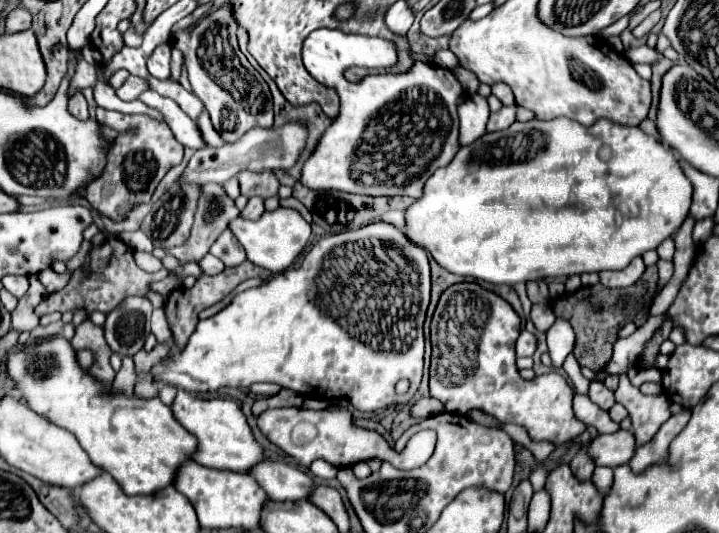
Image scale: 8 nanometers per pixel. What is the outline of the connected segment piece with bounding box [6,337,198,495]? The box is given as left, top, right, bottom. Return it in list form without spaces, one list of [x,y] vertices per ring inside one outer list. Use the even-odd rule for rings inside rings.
[[[52,337],[36,345],[26,345],[18,353],[8,355],[6,369],[10,381],[16,383],[22,401],[32,407],[32,411],[46,415],[48,421],[52,421],[54,425],[60,425],[74,433],[90,459],[104,471],[108,471],[130,495],[154,495],[160,489],[174,485],[178,469],[186,461],[192,461],[192,455],[198,449],[196,437],[184,431],[184,427],[176,421],[172,409],[166,407],[160,399],[144,401],[138,397],[128,399],[124,395],[102,395],[100,383],[94,381],[82,367],[78,367],[76,351],[64,337]]]

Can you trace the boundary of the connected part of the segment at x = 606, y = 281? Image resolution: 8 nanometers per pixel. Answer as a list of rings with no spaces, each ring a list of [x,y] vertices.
[[[636,257],[624,269],[618,269],[618,271],[602,271],[600,273],[600,283],[604,287],[630,287],[630,285],[634,285],[642,277],[644,269],[646,269],[646,265],[644,265],[642,257]]]

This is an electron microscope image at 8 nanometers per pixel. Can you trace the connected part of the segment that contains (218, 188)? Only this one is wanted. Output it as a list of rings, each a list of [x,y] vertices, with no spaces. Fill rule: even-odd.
[[[208,183],[200,187],[200,197],[194,215],[192,233],[182,247],[174,247],[172,253],[180,261],[200,261],[210,245],[220,237],[220,233],[228,227],[228,223],[240,215],[234,199],[230,199],[222,185]]]

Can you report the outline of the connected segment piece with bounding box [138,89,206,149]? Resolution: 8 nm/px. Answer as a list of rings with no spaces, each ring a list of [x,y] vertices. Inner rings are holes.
[[[148,89],[144,91],[140,97],[138,97],[142,103],[146,103],[148,107],[160,111],[164,115],[164,121],[168,123],[168,127],[172,129],[172,133],[178,137],[178,141],[184,145],[184,147],[190,147],[190,149],[200,149],[200,147],[206,147],[206,141],[202,139],[202,133],[198,129],[198,123],[194,119],[190,119],[180,107],[176,101],[168,99],[168,97],[162,97],[158,95],[156,91]]]

